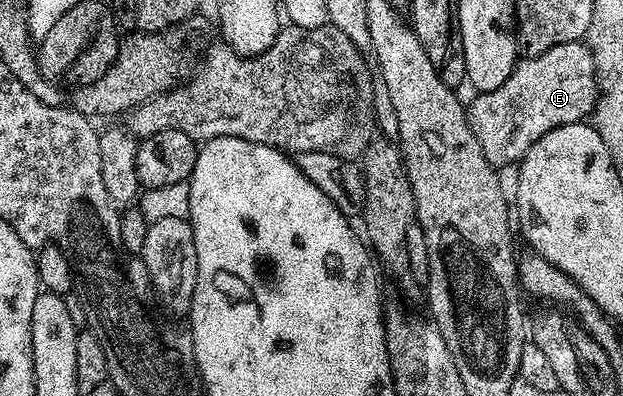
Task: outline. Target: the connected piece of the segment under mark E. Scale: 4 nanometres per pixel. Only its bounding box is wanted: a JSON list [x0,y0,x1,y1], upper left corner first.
[468,42,598,169]

